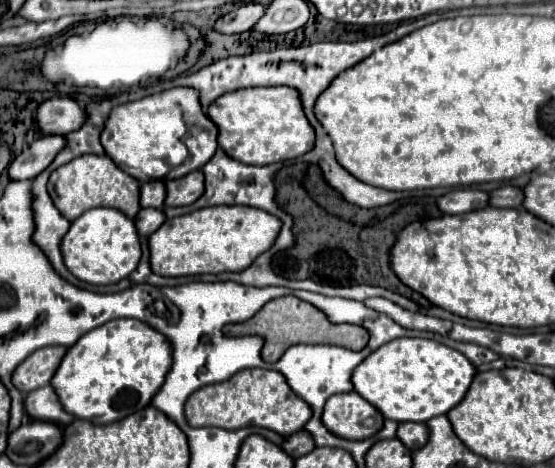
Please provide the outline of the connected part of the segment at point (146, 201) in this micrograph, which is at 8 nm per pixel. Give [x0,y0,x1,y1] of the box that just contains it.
[139,181,165,209]

